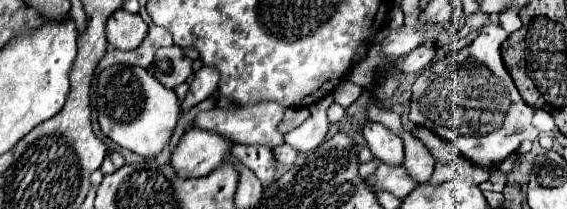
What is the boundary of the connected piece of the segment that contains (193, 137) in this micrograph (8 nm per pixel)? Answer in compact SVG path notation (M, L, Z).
M189 129L173 151L171 165L179 177L205 177L213 173L229 155L231 141L211 131Z

